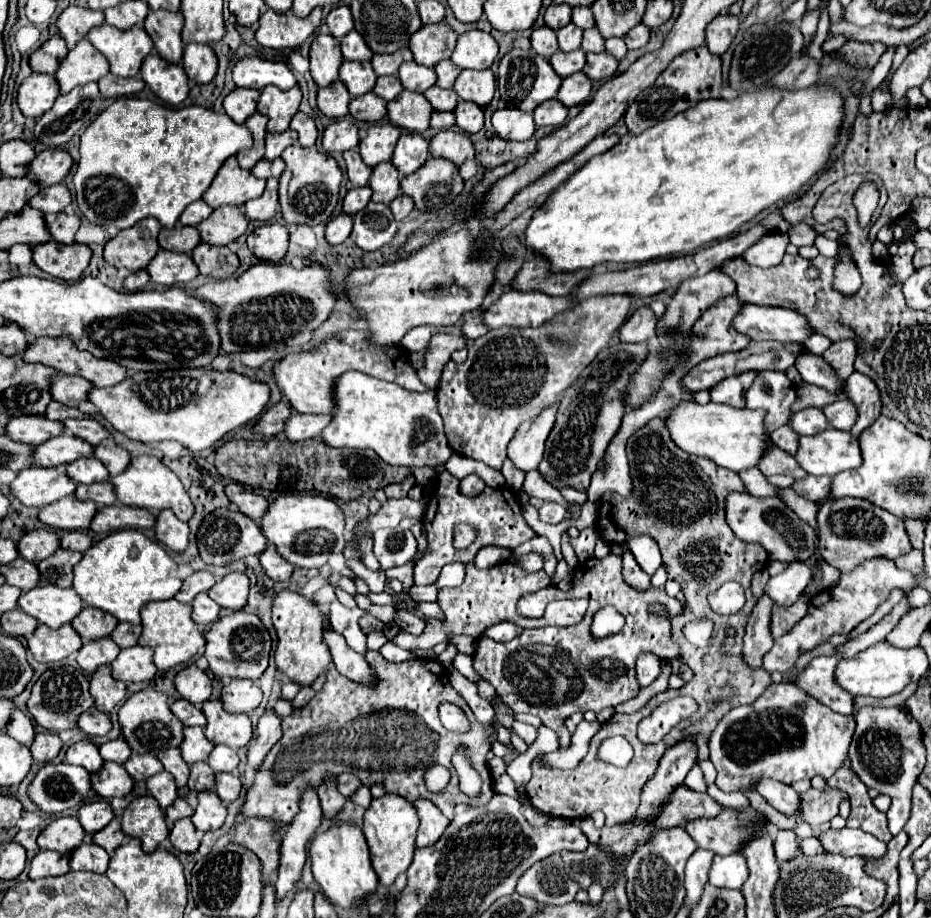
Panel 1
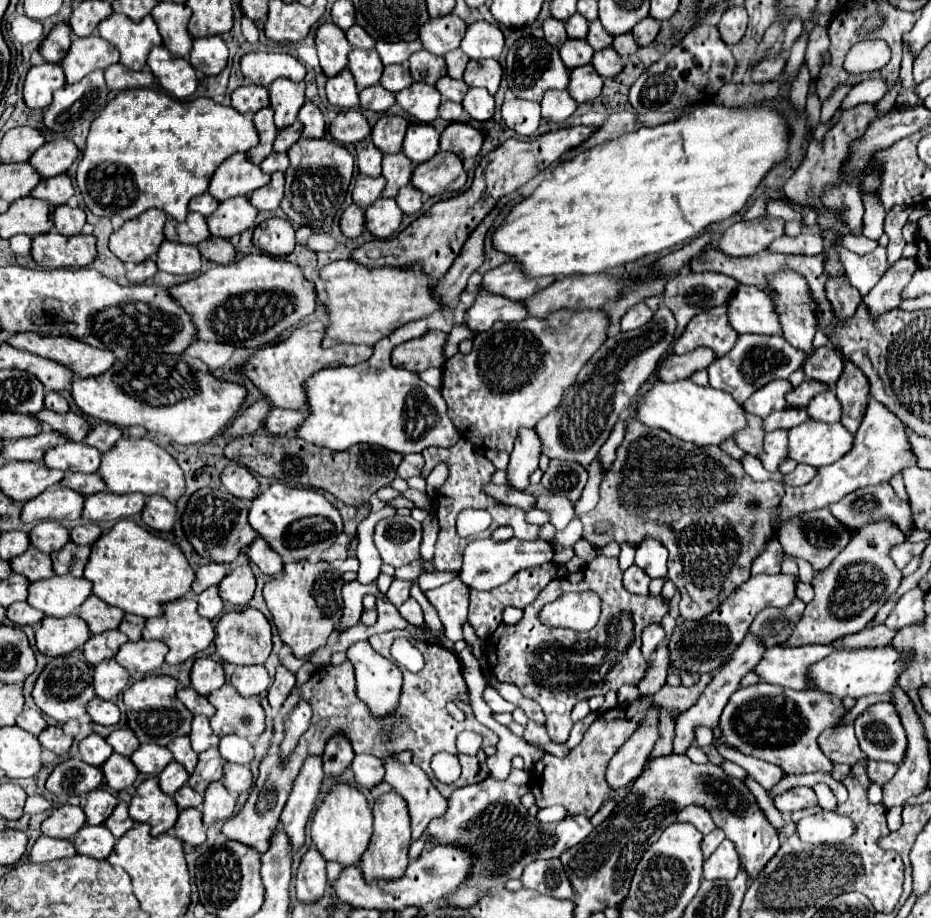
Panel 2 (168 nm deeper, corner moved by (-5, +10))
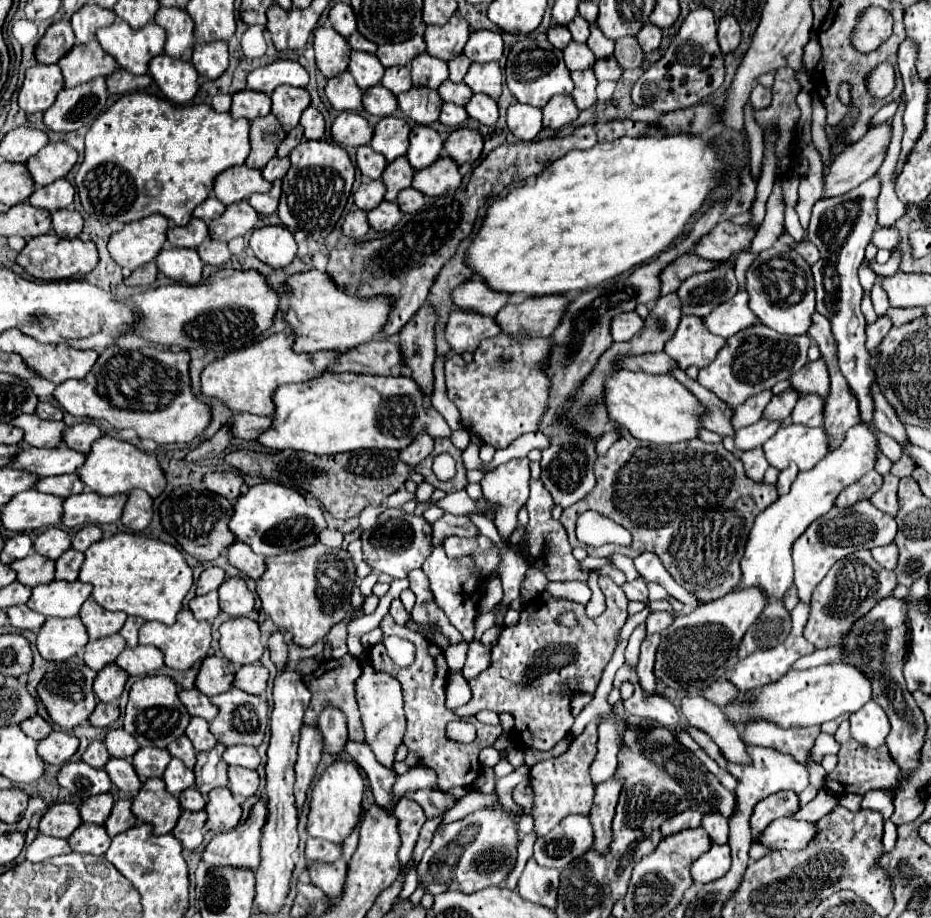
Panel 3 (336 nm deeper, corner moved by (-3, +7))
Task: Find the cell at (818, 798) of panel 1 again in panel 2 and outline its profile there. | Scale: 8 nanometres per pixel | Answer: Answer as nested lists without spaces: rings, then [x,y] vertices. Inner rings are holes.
[[[794,786],[778,796],[772,798],[772,804],[776,806],[776,810],[780,814],[790,814],[802,808],[810,808],[816,804],[816,794],[812,792],[812,788],[806,786]]]

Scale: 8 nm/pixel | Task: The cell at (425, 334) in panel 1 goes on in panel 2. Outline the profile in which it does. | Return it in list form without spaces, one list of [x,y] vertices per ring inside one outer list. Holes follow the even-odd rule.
[[[426,320],[408,322],[388,334],[388,338],[376,342],[374,354],[368,360],[312,374],[312,378],[304,382],[310,416],[296,428],[296,436],[336,452],[348,450],[354,444],[376,444],[398,454],[410,454],[430,446],[448,448],[456,444],[460,432],[448,418],[440,390],[422,382],[414,372],[398,370],[390,364],[390,352],[398,344],[422,336],[426,330]]]

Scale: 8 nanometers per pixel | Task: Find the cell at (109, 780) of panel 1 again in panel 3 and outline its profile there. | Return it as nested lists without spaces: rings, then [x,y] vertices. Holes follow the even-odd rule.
[[[110,757],[110,761],[106,763],[106,773],[110,777],[110,781],[120,789],[120,791],[138,791],[142,787],[138,775],[134,773],[134,767],[130,761],[126,759],[114,759]]]

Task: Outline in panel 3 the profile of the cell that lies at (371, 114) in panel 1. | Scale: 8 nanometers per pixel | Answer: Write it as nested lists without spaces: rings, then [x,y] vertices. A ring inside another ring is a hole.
[[[374,85],[364,91],[362,105],[368,113],[378,115],[378,117],[386,117],[396,111],[396,97],[394,97],[394,93],[386,91],[382,85]]]

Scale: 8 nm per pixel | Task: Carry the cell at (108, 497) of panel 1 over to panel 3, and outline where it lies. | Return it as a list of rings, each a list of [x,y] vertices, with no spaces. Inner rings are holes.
[[[72,473],[72,475],[58,475],[58,477],[40,479],[36,489],[42,491],[42,493],[50,493],[50,495],[66,499],[70,495],[82,493],[84,491],[84,483],[80,481],[80,477],[76,473]]]

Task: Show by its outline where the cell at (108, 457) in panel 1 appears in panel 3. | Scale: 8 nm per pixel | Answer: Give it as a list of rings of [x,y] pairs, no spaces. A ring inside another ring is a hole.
[[[78,423],[64,433],[64,443],[80,453],[90,453],[92,443],[102,437],[102,429],[96,423]]]

